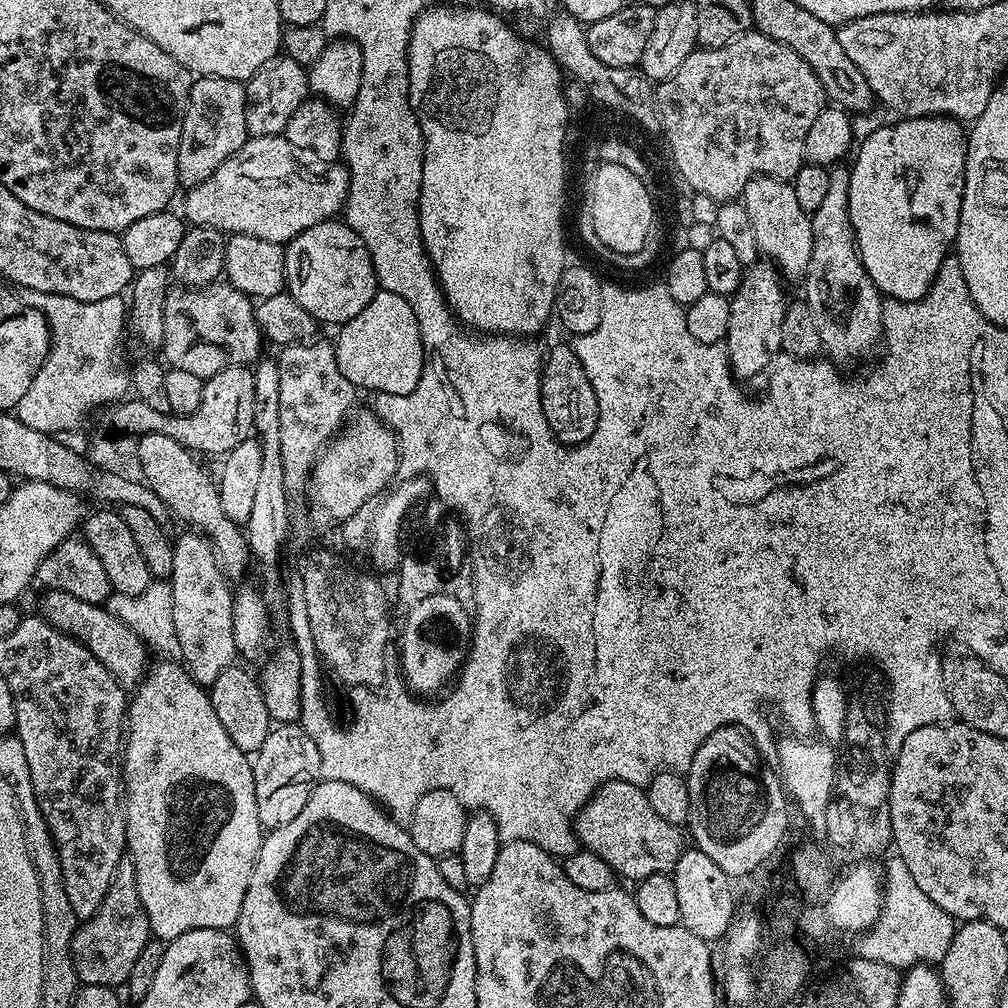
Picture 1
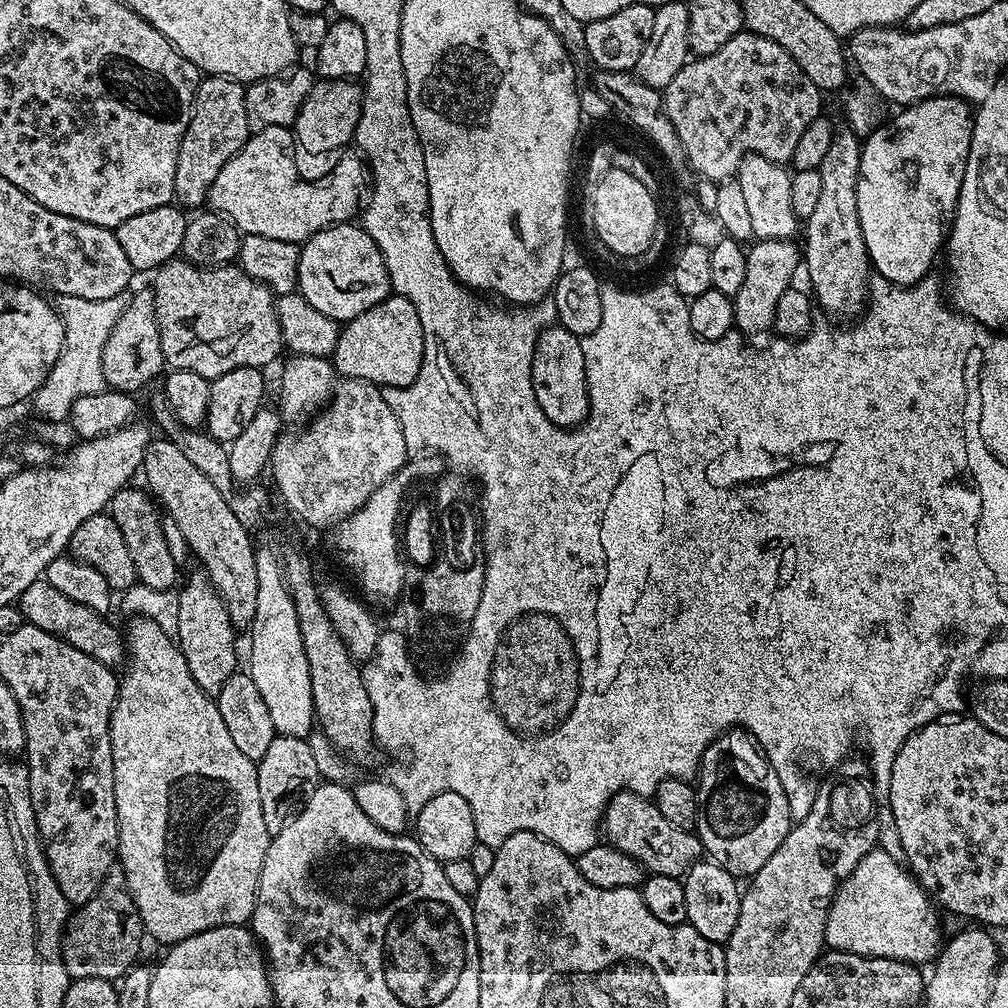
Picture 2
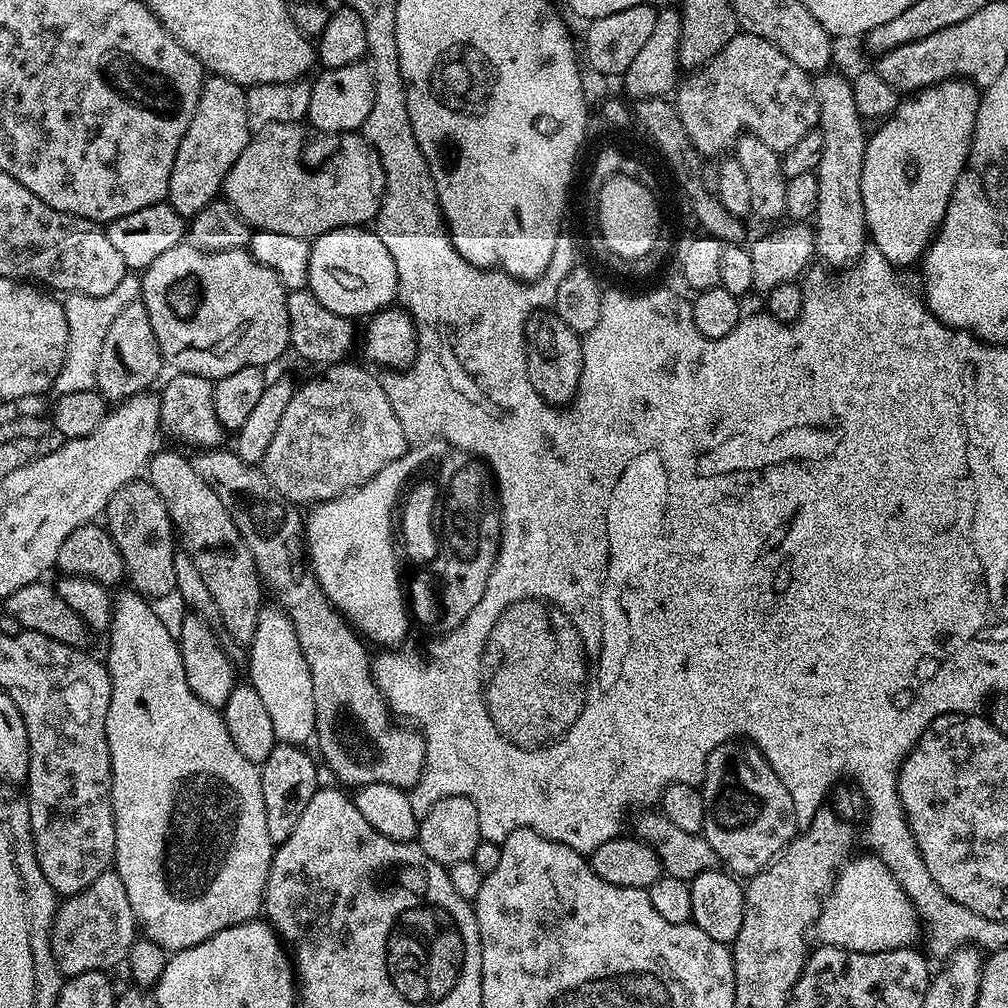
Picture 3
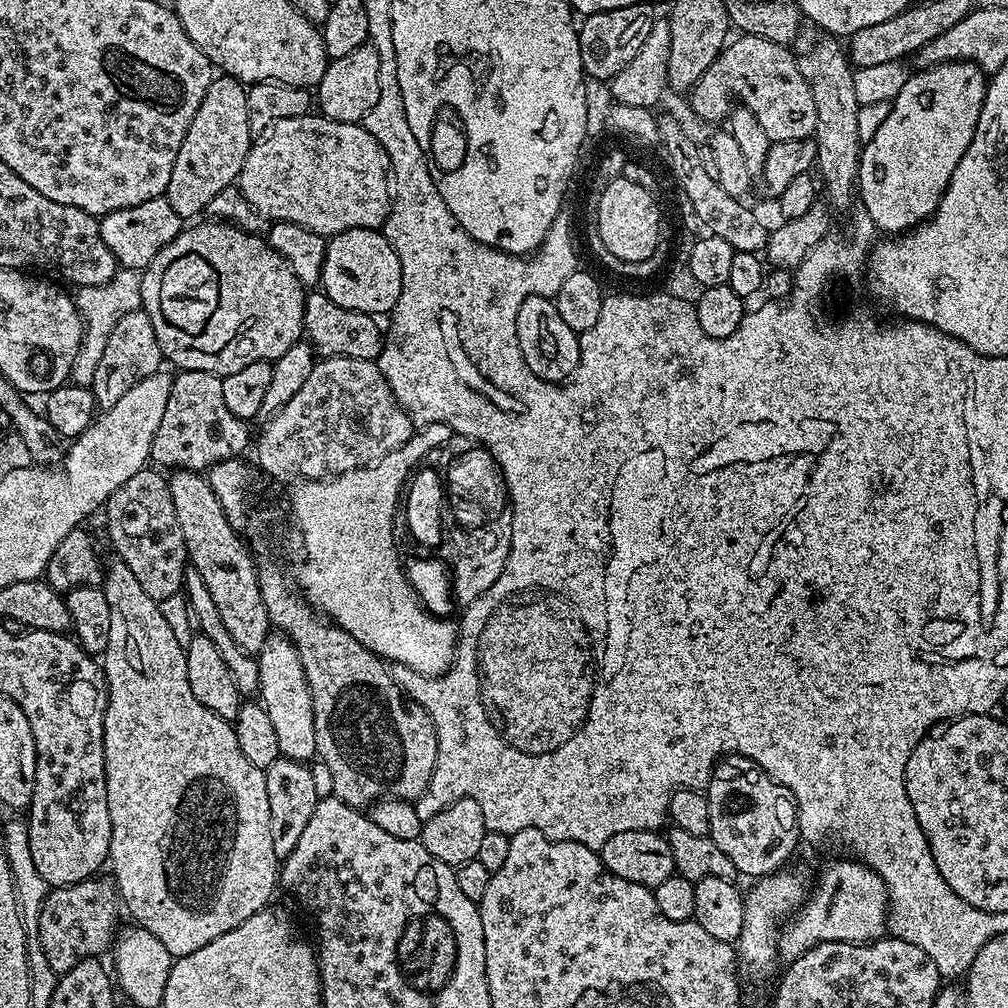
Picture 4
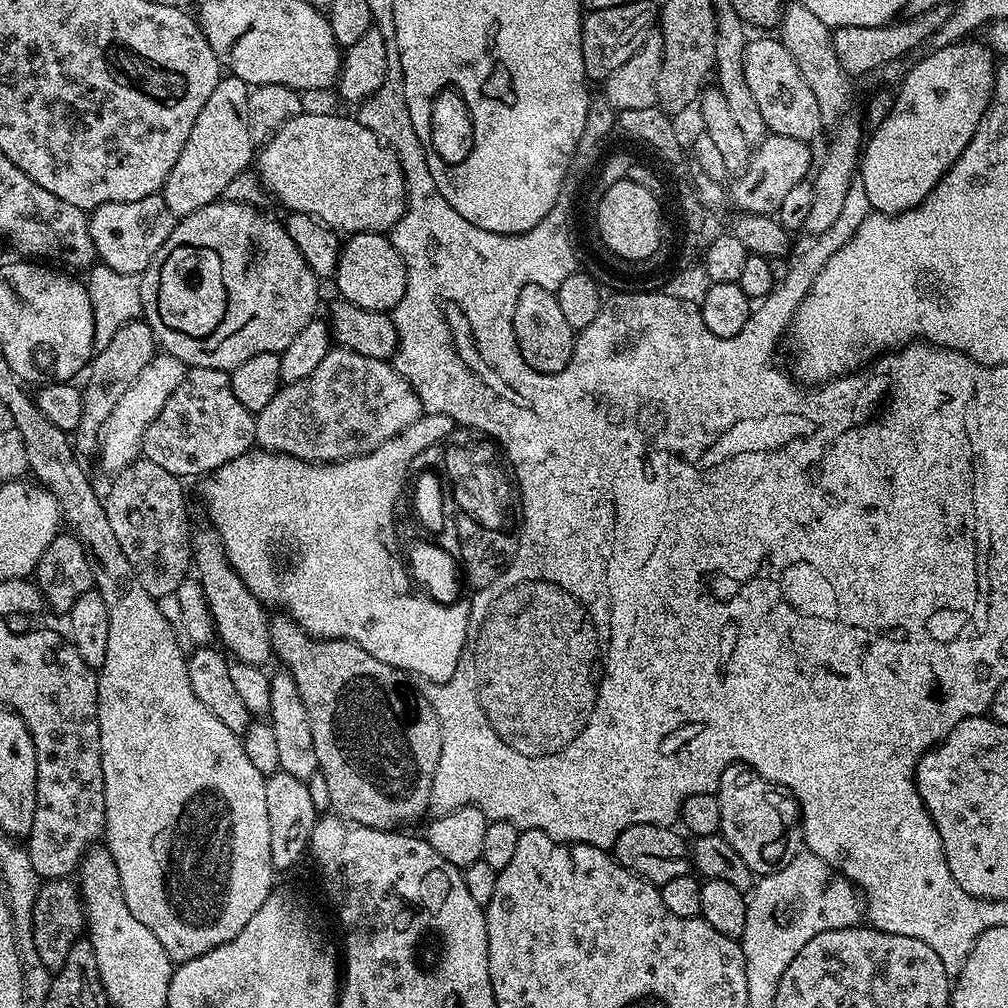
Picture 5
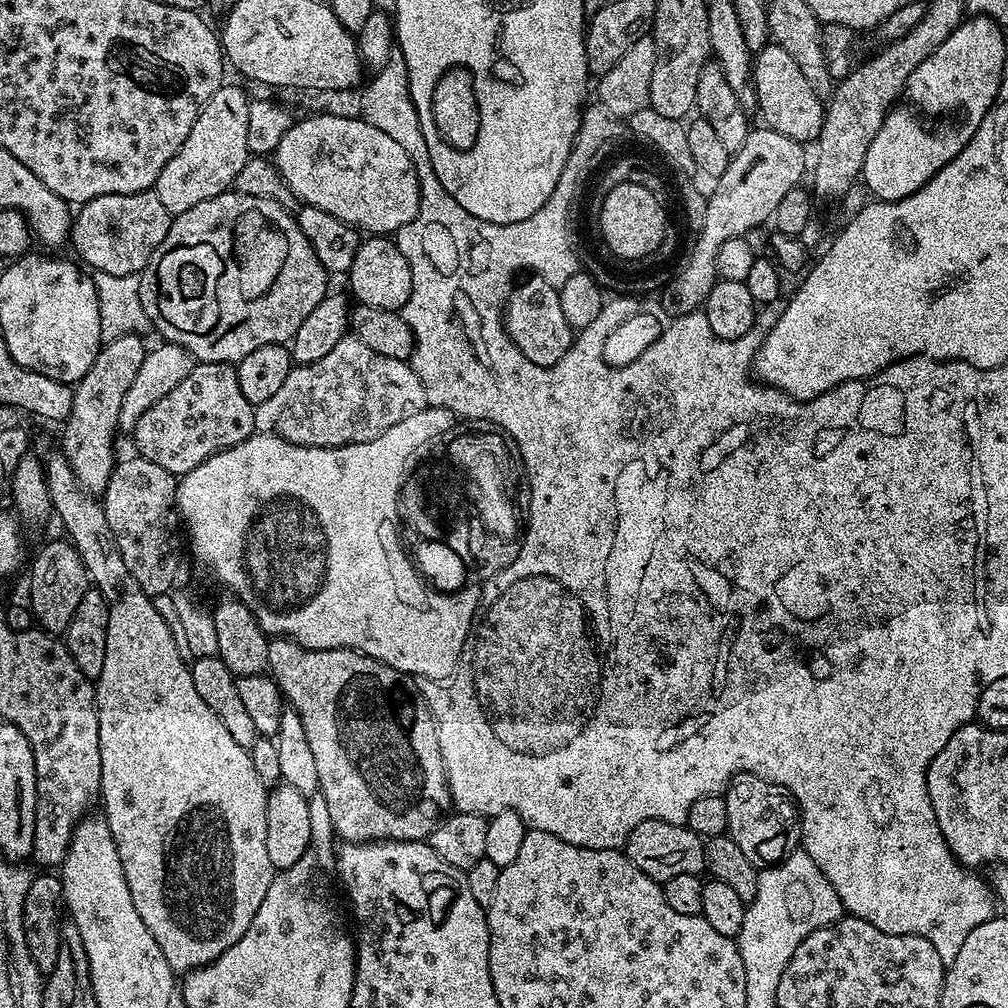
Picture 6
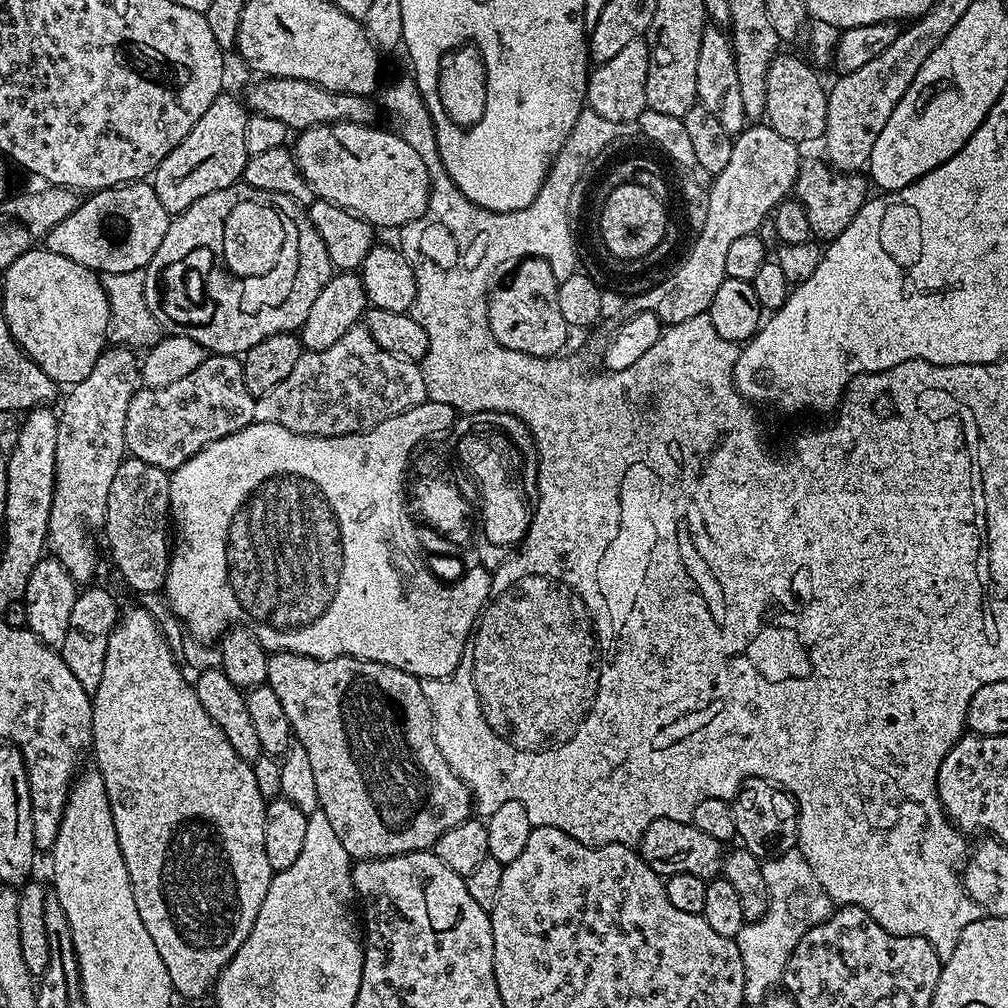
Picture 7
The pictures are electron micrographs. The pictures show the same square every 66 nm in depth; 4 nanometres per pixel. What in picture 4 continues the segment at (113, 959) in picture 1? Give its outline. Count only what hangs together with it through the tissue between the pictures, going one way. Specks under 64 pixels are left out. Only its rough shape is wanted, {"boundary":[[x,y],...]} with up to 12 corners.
{"boundary":[[113,881],[53,888],[38,942],[58,974],[103,957],[118,935]]}

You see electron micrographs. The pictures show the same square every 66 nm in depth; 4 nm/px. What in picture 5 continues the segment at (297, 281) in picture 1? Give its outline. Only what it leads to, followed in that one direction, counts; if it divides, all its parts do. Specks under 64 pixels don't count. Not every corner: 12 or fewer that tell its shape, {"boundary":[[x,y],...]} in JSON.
{"boundary":[[383,232],[343,241],[339,299],[391,313],[406,266]]}

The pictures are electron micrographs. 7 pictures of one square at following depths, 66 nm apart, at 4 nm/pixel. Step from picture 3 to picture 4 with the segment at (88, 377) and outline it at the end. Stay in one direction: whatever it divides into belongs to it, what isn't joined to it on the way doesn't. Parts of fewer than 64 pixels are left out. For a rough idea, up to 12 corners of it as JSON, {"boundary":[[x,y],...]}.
{"boundary":[[120,268],[76,288],[84,337],[71,383],[91,385],[110,330],[142,308],[142,275]]}

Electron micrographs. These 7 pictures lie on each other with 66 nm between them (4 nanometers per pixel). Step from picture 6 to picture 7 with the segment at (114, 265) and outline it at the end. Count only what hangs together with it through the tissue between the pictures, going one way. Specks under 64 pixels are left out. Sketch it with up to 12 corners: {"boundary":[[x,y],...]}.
{"boundary":[[148,182],[103,188],[46,247],[97,274],[147,268],[170,213]]}

